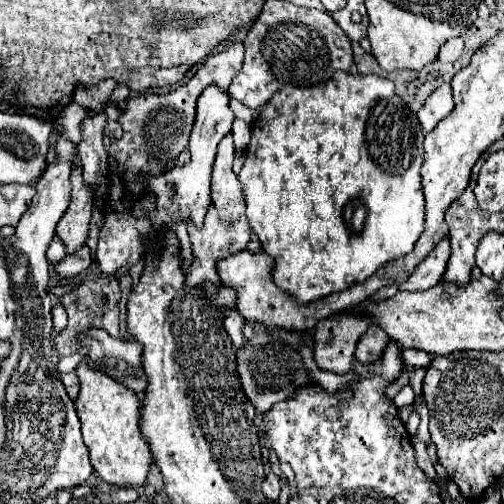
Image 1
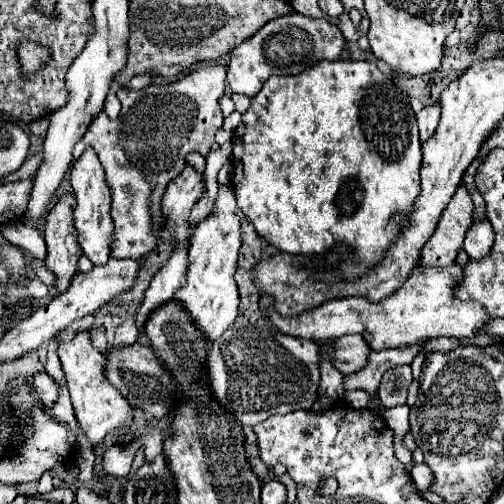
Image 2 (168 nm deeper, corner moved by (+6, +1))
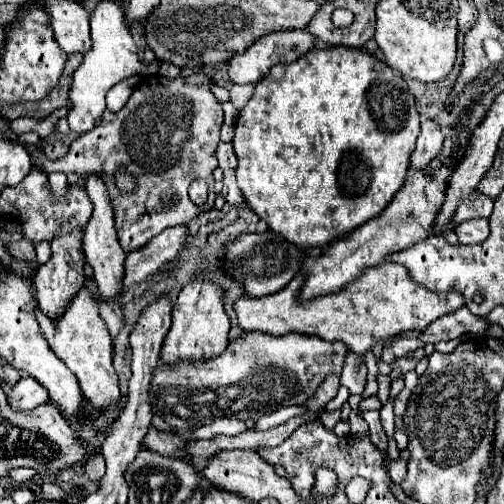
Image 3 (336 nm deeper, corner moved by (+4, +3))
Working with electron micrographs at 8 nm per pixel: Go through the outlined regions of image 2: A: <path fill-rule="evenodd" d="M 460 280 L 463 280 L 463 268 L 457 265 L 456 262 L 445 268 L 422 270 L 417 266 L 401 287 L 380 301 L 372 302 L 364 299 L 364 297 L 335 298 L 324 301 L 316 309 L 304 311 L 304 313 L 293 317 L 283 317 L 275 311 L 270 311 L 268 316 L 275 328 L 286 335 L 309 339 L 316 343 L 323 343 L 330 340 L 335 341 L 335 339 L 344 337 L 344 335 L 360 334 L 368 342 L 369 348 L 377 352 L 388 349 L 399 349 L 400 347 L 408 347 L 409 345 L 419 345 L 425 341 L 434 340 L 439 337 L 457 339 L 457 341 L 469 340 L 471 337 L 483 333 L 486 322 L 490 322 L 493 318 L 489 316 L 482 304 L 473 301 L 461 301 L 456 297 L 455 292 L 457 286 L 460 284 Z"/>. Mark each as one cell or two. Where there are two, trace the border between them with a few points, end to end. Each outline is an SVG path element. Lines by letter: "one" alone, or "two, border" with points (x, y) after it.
A: one

